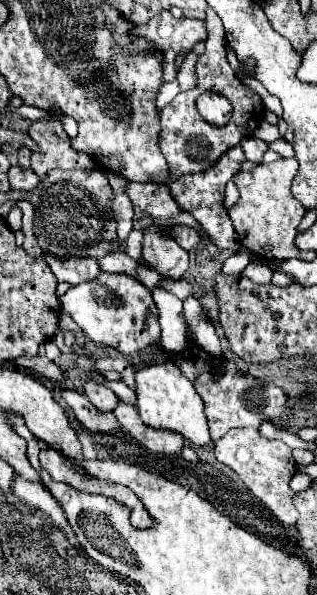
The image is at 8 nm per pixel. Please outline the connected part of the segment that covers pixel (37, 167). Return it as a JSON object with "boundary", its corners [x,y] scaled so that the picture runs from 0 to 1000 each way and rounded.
{"boundary":[[[120,203],[120,207],[101,207],[88,227],[132,250],[132,257],[101,257],[101,287],[120,297],[139,297],[139,291],[151,284],[303,284],[303,274],[278,261],[221,250],[221,234],[215,234],[208,220],[196,217],[189,203]]]}

